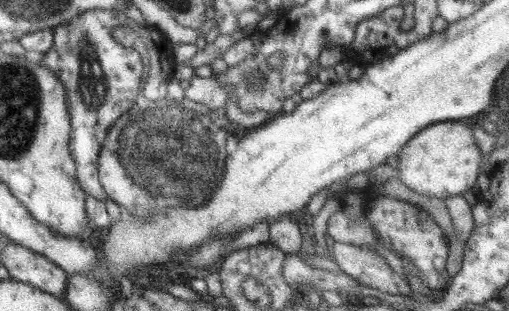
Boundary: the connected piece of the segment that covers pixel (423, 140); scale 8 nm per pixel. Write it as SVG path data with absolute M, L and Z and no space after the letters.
M458 121L435 122L409 138L401 148L398 179L421 195L445 199L469 190L481 173L482 156L475 143L472 127Z

